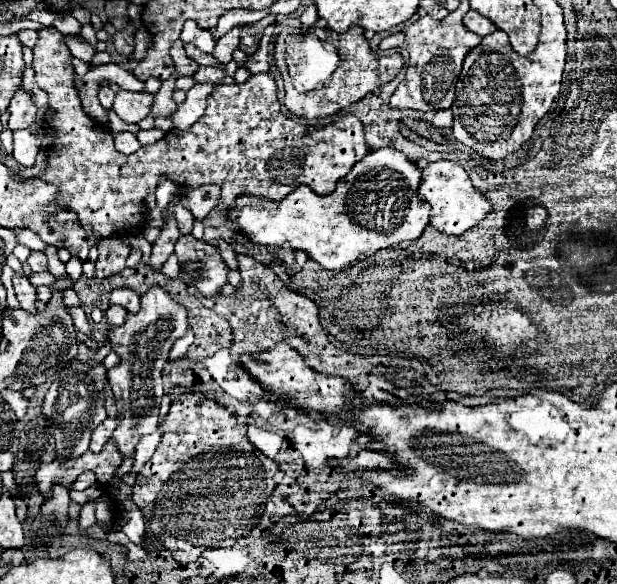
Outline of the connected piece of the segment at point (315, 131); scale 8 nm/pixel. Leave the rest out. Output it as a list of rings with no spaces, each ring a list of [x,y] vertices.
[[[42,28],[38,44],[34,46],[34,80],[48,92],[52,122],[50,128],[56,130],[56,138],[48,148],[48,168],[40,174],[42,180],[56,184],[60,188],[58,202],[66,210],[74,210],[82,226],[94,230],[98,236],[135,233],[137,227],[144,224],[142,218],[142,200],[156,190],[158,176],[172,178],[174,182],[196,188],[200,184],[218,184],[222,188],[222,204],[232,206],[240,194],[254,194],[262,198],[280,200],[290,194],[296,186],[306,184],[316,194],[330,194],[336,188],[336,182],[350,172],[350,168],[368,154],[364,140],[362,122],[356,116],[342,116],[338,122],[326,126],[306,126],[298,124],[292,118],[282,114],[277,98],[277,85],[269,73],[254,74],[242,84],[218,84],[208,96],[206,114],[190,130],[170,130],[160,142],[152,146],[142,146],[138,152],[126,156],[116,152],[112,136],[102,130],[100,124],[94,124],[90,116],[84,114],[80,98],[74,90],[74,68],[70,62],[70,50],[62,42],[62,34],[56,28]]]

